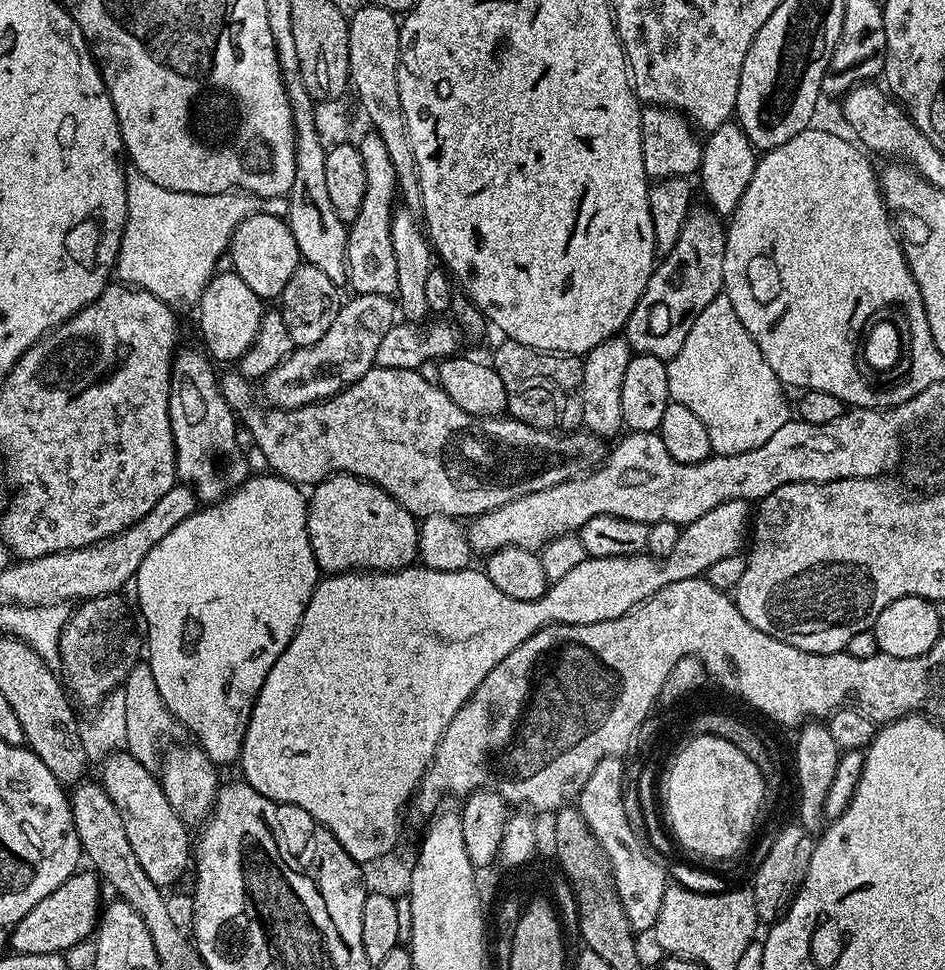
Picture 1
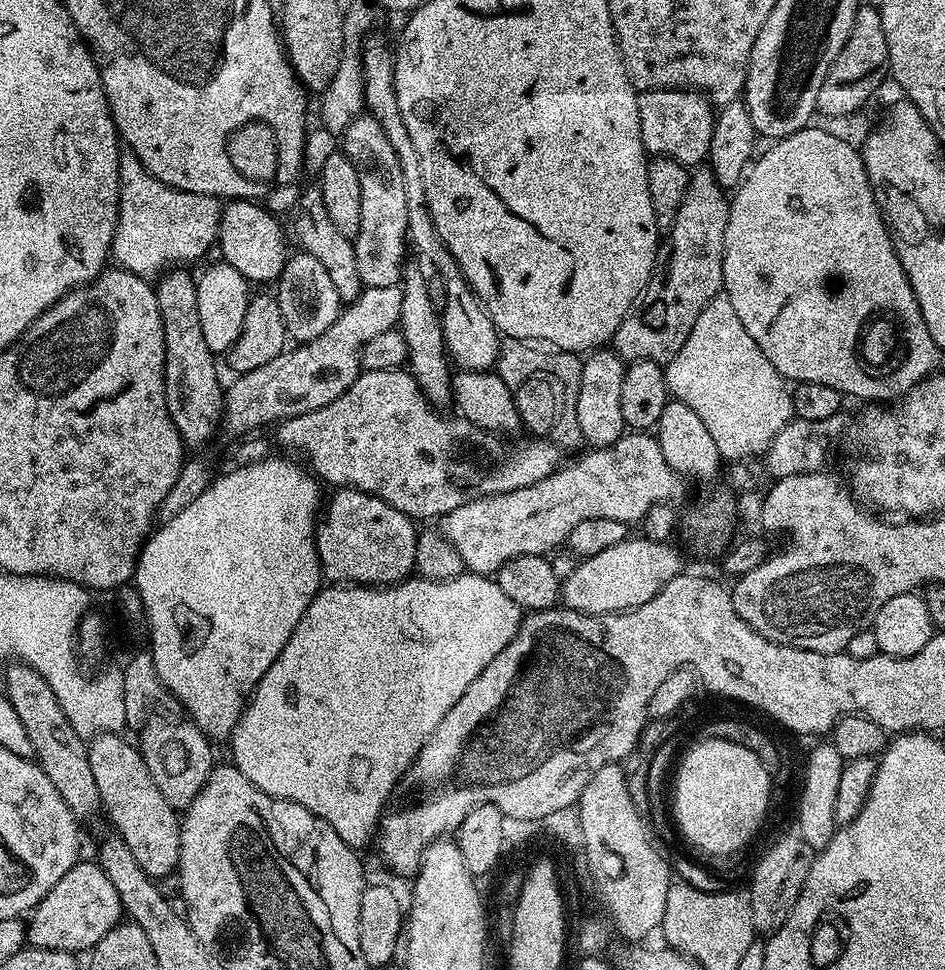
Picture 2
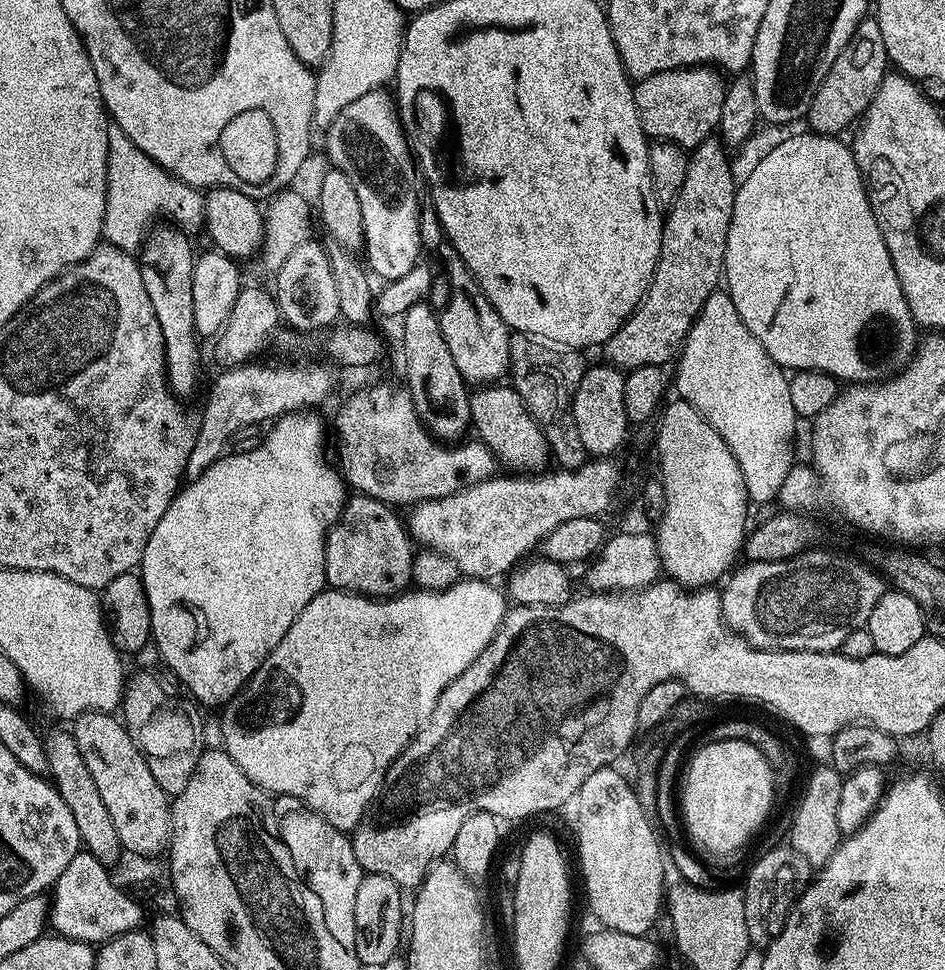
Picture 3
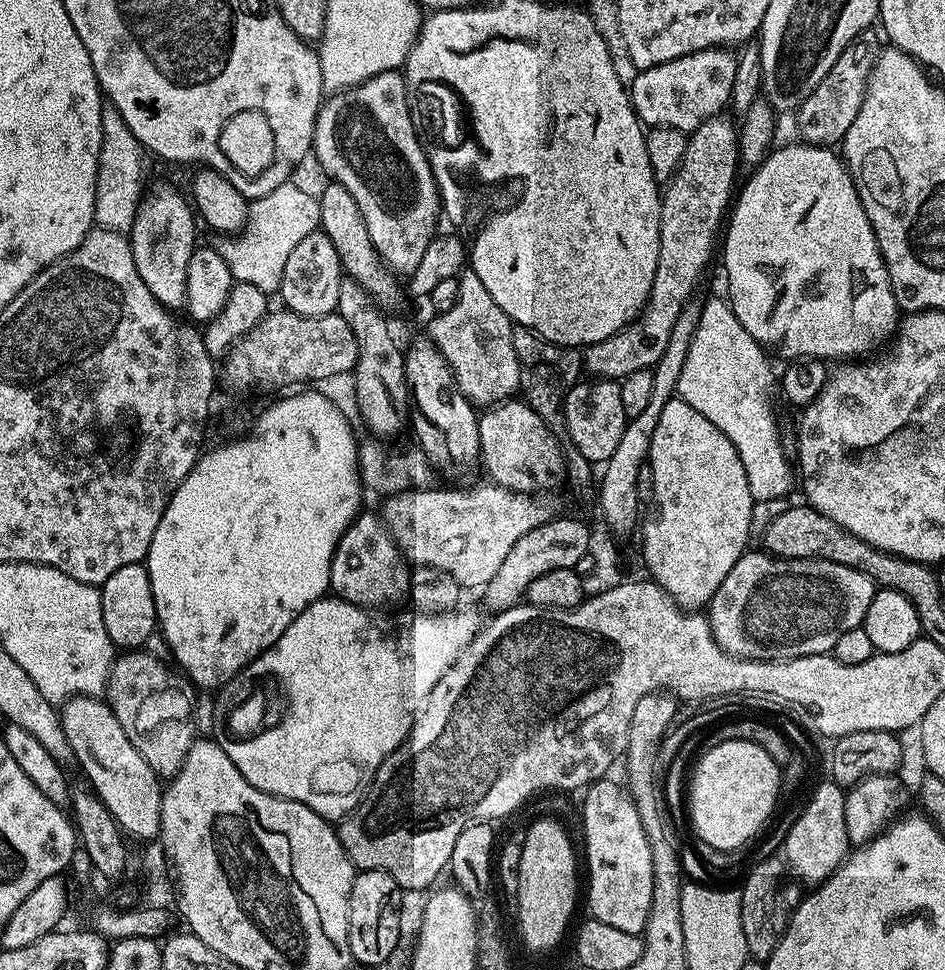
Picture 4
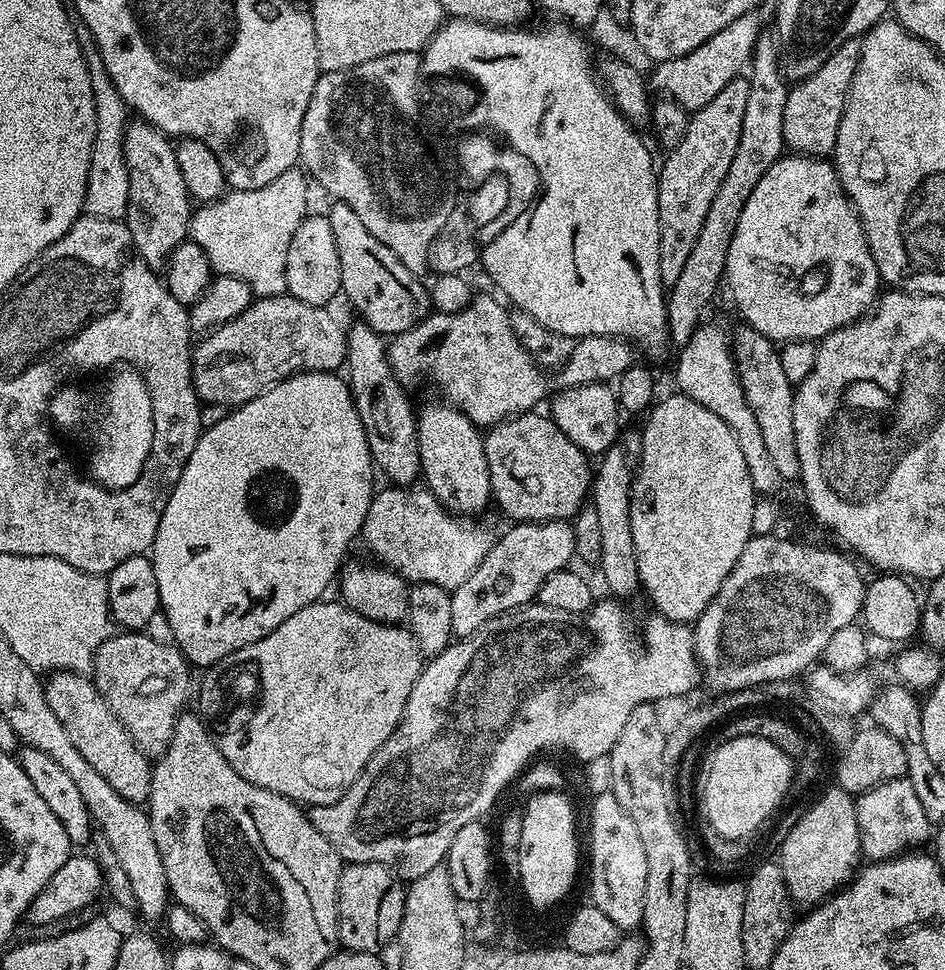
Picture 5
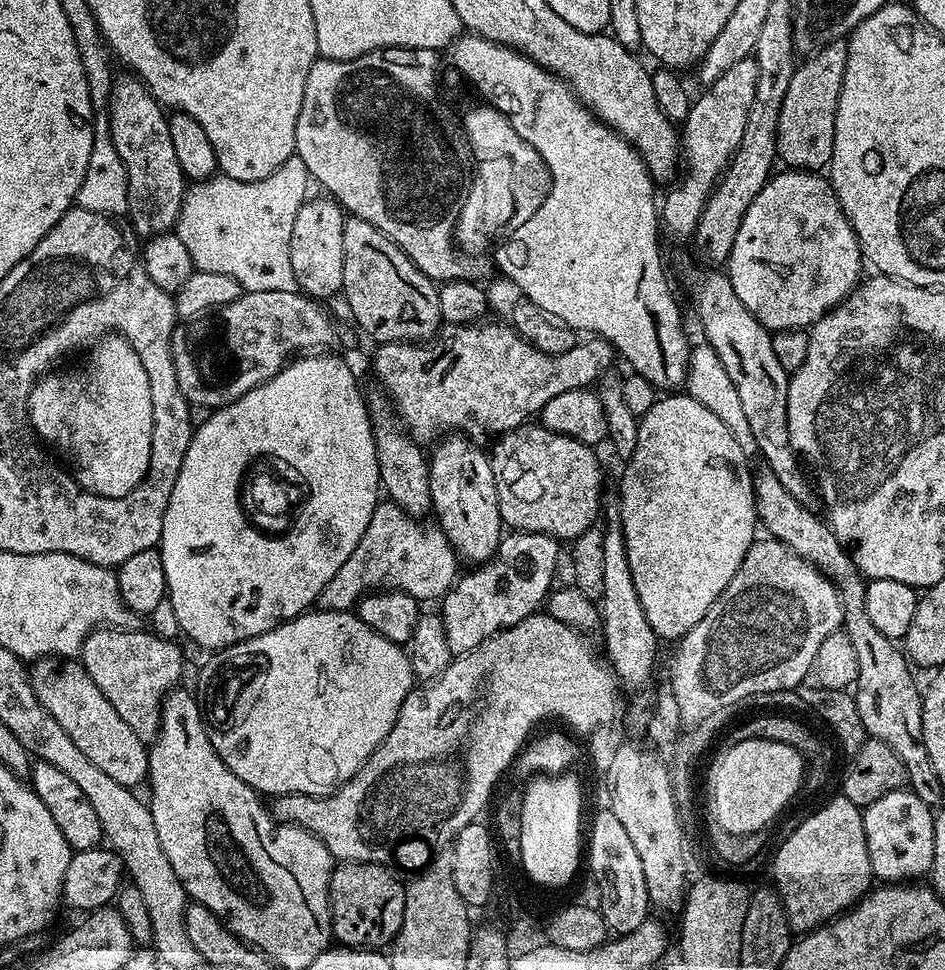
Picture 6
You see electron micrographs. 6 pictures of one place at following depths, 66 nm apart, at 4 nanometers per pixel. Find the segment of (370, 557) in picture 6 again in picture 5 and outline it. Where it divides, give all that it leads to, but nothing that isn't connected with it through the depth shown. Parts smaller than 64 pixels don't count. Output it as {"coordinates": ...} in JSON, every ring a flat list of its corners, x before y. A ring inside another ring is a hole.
{"coordinates":[[384,486,384,489,377,491,373,495,372,501,370,502,370,510,366,514,364,519,364,527,362,529,362,541,373,552,375,559,379,561,381,565,385,568,392,569,393,572,397,572,402,579,407,580,409,585,415,586,418,584,437,584,440,588,454,589,458,586,462,586,462,582,466,582,472,574,474,574,476,568,480,563,486,558,488,551,492,549,494,543,494,536,491,536,484,528,471,528,471,523,465,522,461,517,451,513,448,509,444,508,439,504,432,495,431,492,427,490,421,490,421,492,412,492,416,490,411,490,406,486]]}

